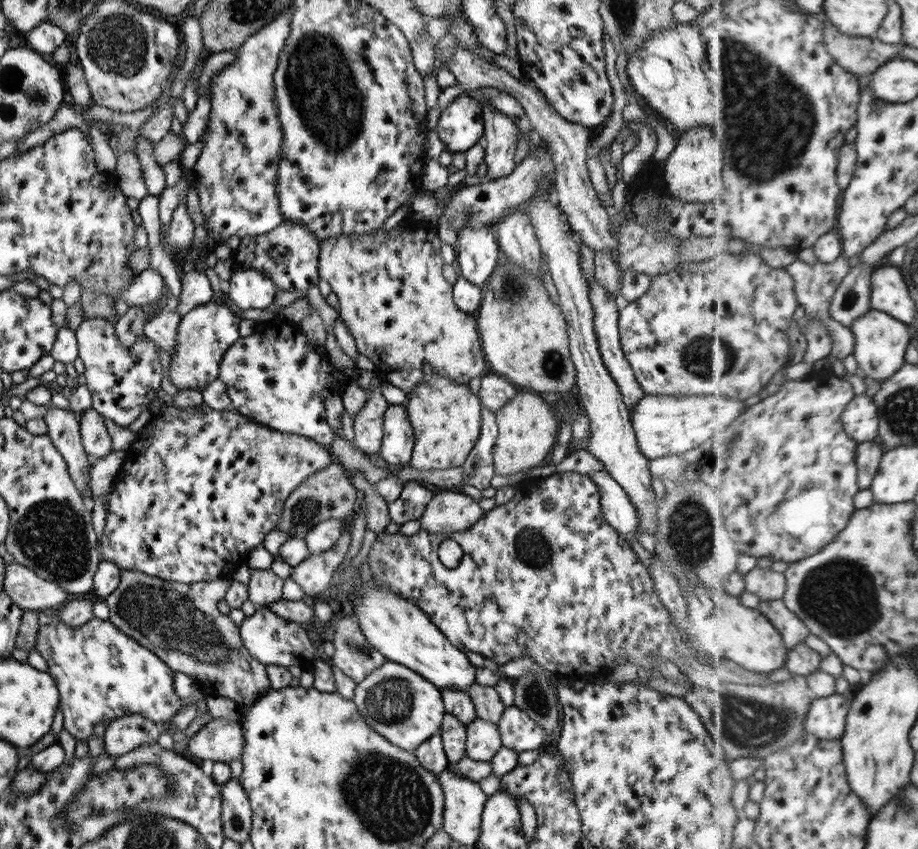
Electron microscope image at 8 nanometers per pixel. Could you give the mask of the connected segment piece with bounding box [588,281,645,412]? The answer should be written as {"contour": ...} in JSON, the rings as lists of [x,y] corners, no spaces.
{"contour":[[[597,282],[588,283],[590,289],[589,299],[594,309],[594,330],[598,339],[598,348],[604,363],[608,369],[610,377],[618,385],[624,404],[630,412],[633,412],[635,406],[641,398],[644,398],[644,389],[636,382],[634,371],[625,357],[622,350],[619,337],[618,317],[619,311],[614,301],[614,296],[608,294],[605,288],[602,288]]]}

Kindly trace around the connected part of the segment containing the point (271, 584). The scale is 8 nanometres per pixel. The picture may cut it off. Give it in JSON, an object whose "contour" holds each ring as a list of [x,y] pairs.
{"contour":[[[251,569],[248,600],[257,606],[268,606],[282,599],[283,580],[270,569]]]}

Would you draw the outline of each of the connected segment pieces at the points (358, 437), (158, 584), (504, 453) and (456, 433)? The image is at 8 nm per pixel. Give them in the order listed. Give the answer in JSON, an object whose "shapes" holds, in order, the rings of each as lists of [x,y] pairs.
{"shapes":[[[[377,387],[366,404],[352,417],[355,446],[366,455],[379,452],[383,431],[383,416],[386,412],[387,400]]],[[[122,569],[119,586],[105,601],[110,609],[109,622],[156,654],[175,673],[184,673],[196,680],[202,680],[204,684],[210,684],[218,695],[249,707],[272,688],[266,665],[250,656],[242,644],[239,627],[217,608],[230,584],[231,582],[226,582],[223,578],[196,583],[171,582],[152,578],[140,571]]],[[[521,392],[505,402],[495,412],[498,436],[492,448],[493,467],[495,474],[510,476],[521,470],[537,467],[549,461],[552,450],[556,446],[556,435],[560,427],[556,415],[550,405],[544,401],[543,395],[535,392]]],[[[428,372],[422,383],[409,392],[407,400],[405,406],[415,436],[409,464],[418,470],[461,467],[481,433],[483,406],[479,396],[474,395],[468,385]]]]}

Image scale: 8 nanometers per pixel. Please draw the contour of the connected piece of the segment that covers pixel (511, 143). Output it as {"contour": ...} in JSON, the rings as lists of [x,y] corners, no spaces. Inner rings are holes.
{"contour":[[[483,103],[481,109],[483,110],[482,119],[484,120],[482,140],[486,142],[484,161],[486,161],[486,166],[488,167],[488,179],[494,181],[509,176],[516,169],[514,153],[518,147],[519,140],[521,140],[521,133],[517,122],[510,116],[496,111],[492,104]]]}

